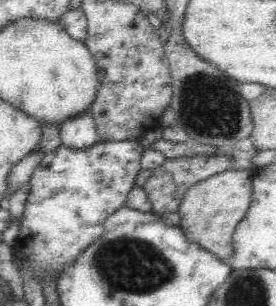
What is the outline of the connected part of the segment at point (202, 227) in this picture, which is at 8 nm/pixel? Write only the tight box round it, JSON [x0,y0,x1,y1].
[177,168,253,259]

